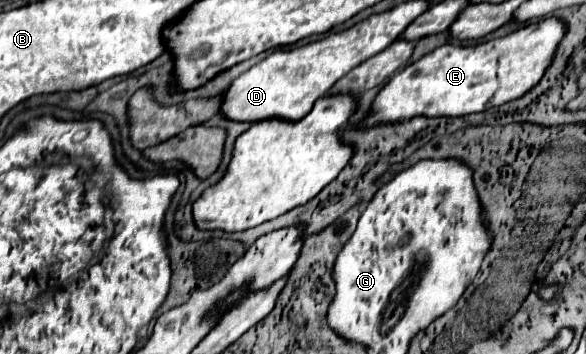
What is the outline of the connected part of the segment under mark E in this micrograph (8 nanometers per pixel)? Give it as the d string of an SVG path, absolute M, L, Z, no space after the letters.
M545 17L499 39L473 45L445 43L423 55L419 61L407 65L385 83L373 101L373 113L365 119L365 127L395 123L417 115L461 117L519 99L529 93L537 81L541 81L553 63L553 51L557 51L557 45L565 33L565 21Z

